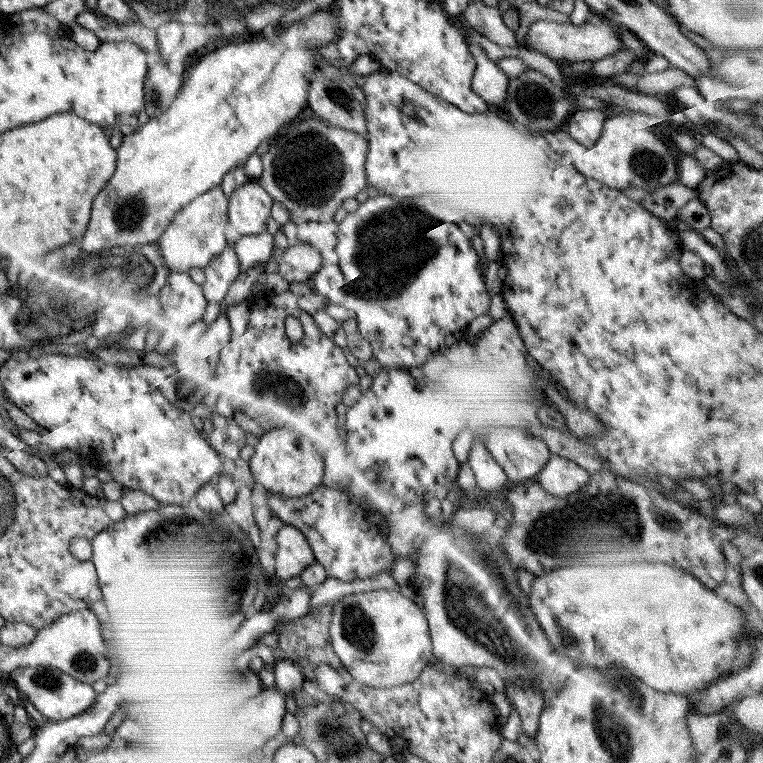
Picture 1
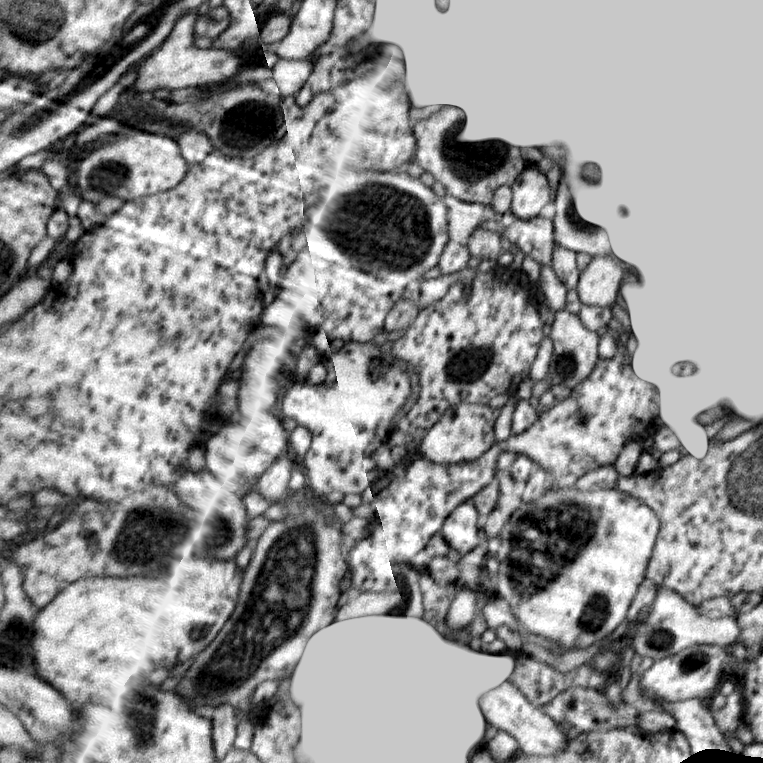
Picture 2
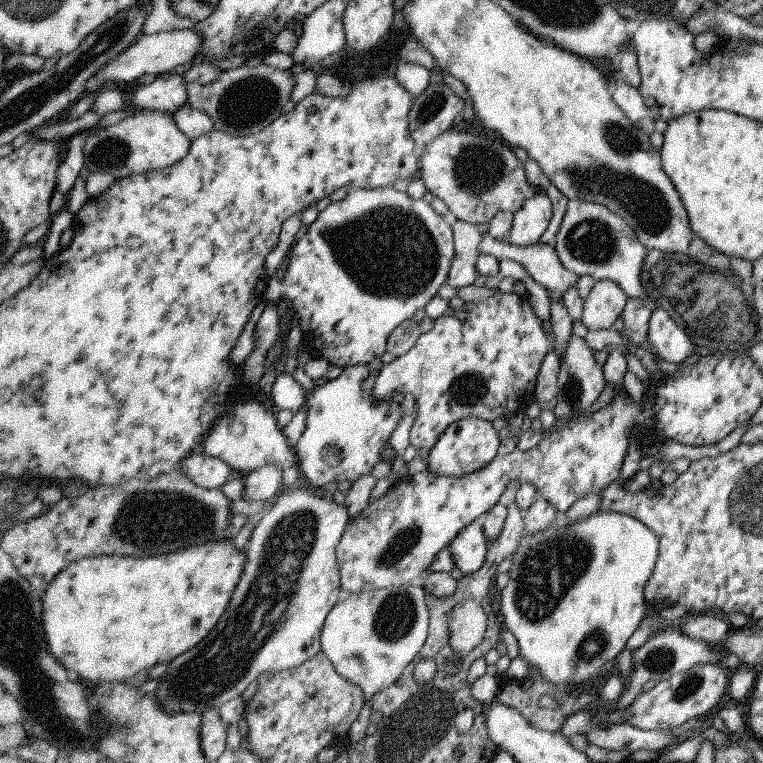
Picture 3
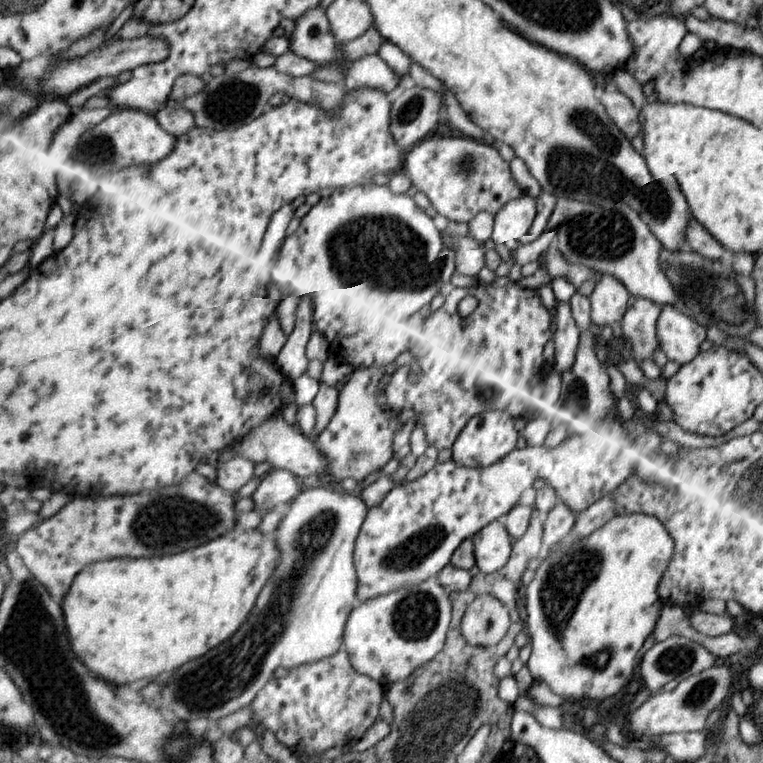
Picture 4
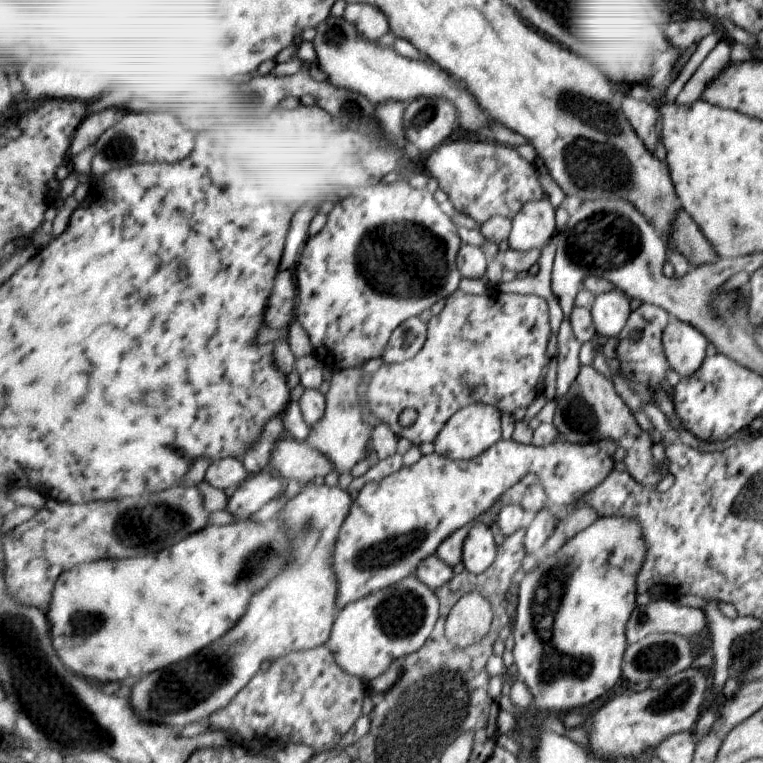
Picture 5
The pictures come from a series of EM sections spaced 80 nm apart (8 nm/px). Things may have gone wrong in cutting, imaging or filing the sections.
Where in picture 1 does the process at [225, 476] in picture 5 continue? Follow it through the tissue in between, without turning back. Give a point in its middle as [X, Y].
[559, 478]

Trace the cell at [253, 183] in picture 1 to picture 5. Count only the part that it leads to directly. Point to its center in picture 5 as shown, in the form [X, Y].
[535, 225]

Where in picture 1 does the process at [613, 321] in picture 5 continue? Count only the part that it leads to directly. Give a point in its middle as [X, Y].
[181, 301]

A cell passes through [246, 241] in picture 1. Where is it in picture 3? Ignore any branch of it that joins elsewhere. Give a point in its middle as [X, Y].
[542, 262]

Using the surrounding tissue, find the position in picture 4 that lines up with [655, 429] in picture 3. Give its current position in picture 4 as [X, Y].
[657, 422]

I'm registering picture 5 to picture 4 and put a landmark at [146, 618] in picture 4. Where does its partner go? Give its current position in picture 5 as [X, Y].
[129, 617]

